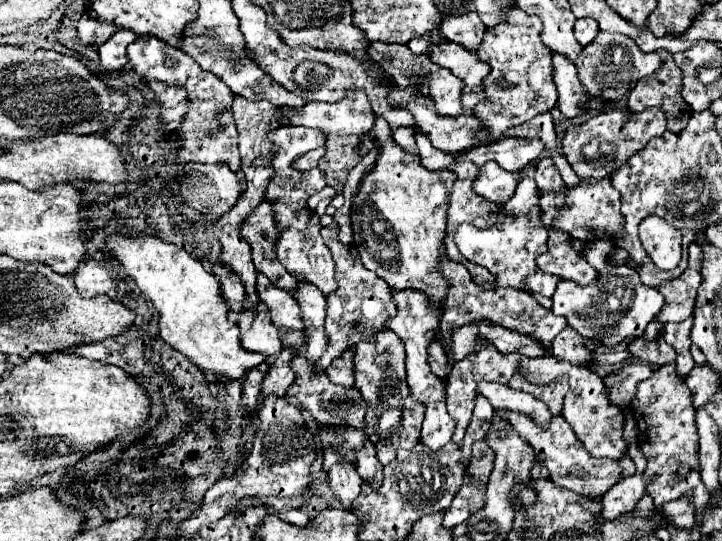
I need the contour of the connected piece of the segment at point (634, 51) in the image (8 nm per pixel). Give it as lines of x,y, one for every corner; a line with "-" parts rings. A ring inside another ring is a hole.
598,33
598,37
586,45
576,57
574,65
578,67
578,77
582,87
592,99
618,101
622,99
636,81
654,73
660,67
658,53
642,53
632,39
620,33

